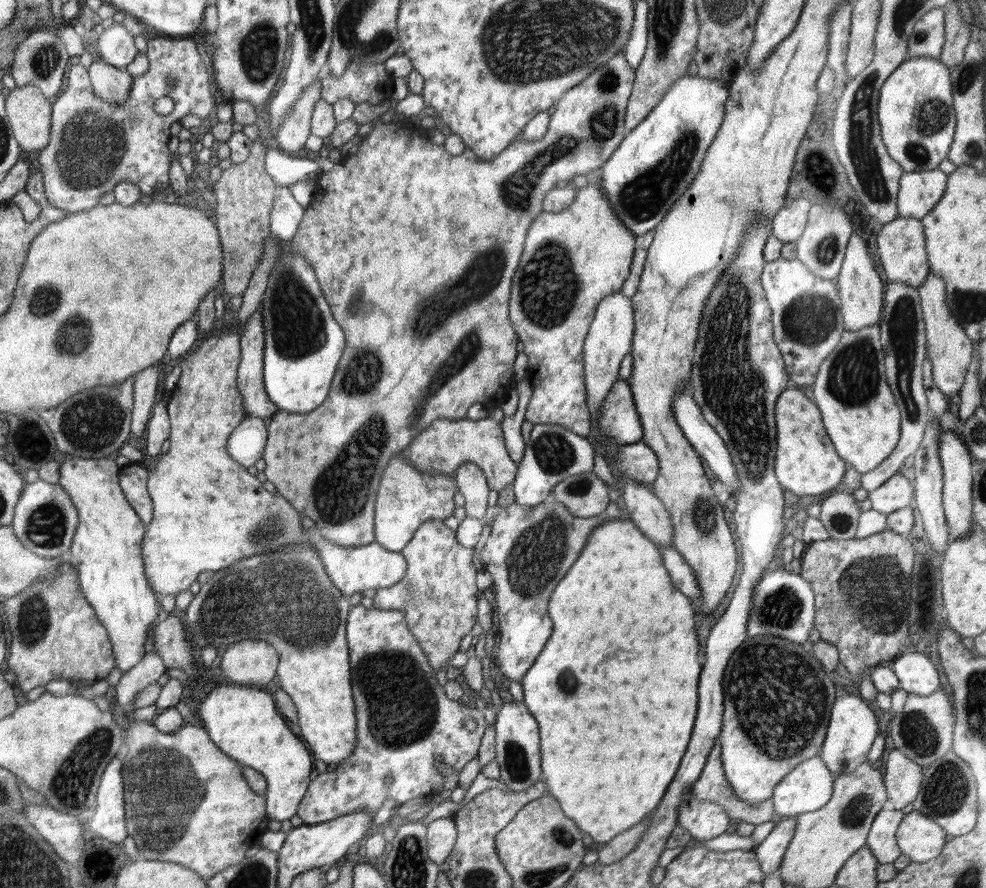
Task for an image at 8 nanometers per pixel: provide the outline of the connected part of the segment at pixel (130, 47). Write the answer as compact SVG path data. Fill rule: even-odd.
M112 24L99 34L97 49L102 60L116 68L127 67L139 53L135 40L122 24Z

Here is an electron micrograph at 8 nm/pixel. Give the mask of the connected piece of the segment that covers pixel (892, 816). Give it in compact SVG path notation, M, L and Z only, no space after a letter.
M880 810L873 820L865 846L872 851L879 864L893 864L901 855L895 833L903 816L900 810Z

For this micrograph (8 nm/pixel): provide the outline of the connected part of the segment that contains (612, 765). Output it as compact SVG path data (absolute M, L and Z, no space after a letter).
M607 518L601 525L596 526L588 535L588 542L584 550L580 552L576 564L568 570L564 580L556 586L554 594L551 594L547 611L554 622L552 636L549 636L548 644L540 652L540 658L528 669L521 680L523 686L524 703L530 714L536 718L540 726L540 752L542 752L542 774L544 780L554 794L554 798L560 802L560 808L564 815L573 820L580 831L590 835L594 843L606 843L612 838L630 830L638 824L646 815L651 815L664 797L666 788L676 777L678 764L684 756L684 750L688 746L694 718L698 710L698 676L700 676L700 662L698 662L698 636L694 632L695 608L690 605L691 600L680 594L675 586L672 586L670 575L664 568L663 558L659 548L648 537L641 533L630 519Z

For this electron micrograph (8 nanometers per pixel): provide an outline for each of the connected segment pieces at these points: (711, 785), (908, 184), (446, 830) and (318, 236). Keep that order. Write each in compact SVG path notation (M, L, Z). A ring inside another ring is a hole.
M717 739L706 759L700 778L691 788L694 798L700 802L718 804L732 820L743 820L752 825L772 820L772 816L776 812L771 800L758 802L756 806L750 806L748 802L740 800L732 792L732 786L729 786L728 780L724 776L722 764L721 744Z
M940 169L905 172L899 182L898 217L922 220L942 198L947 178Z
M438 818L426 824L428 858L441 865L454 849L457 829L452 818Z
M620 52L608 64L605 62L599 66L590 75L590 78L586 78L580 86L576 86L574 90L568 90L564 94L564 98L556 104L556 111L550 115L548 130L540 140L534 142L524 139L514 140L500 154L490 160L479 159L468 147L465 147L461 155L452 156L446 152L443 145L434 143L430 138L416 138L418 142L412 148L412 136L406 136L410 132L406 132L406 130L400 132L398 124L394 122L381 123L375 119L372 131L366 135L357 150L353 152L353 156L349 156L349 151L346 151L346 156L342 156L342 161L334 165L329 172L322 172L319 176L316 188L313 190L312 202L305 208L298 230L287 246L303 256L314 269L322 295L328 300L334 319L342 326L342 330L346 334L346 350L344 350L344 356L337 366L330 394L324 400L324 404L304 414L287 413L280 410L273 414L262 458L266 462L264 474L267 480L276 486L278 494L287 498L302 517L308 516L315 522L315 531L320 536L343 547L366 546L374 542L375 498L383 472L391 458L403 451L412 438L422 430L426 430L434 420L446 418L458 421L465 419L466 412L472 404L485 401L489 396L504 396L504 400L506 400L510 390L514 387L513 370L517 357L516 347L519 341L516 331L508 322L508 300L510 300L512 276L514 276L518 262L522 258L526 232L528 232L532 221L543 211L545 196L549 190L556 186L557 182L560 180L572 182L574 176L587 175L592 170L600 168L618 148L626 135L625 112L629 96L632 93L634 77L635 70L628 64L624 52ZM360 342L366 350L354 350L360 346ZM354 358L358 358L358 360L364 358L366 366L352 364ZM380 366L382 366L384 380L380 380Z

